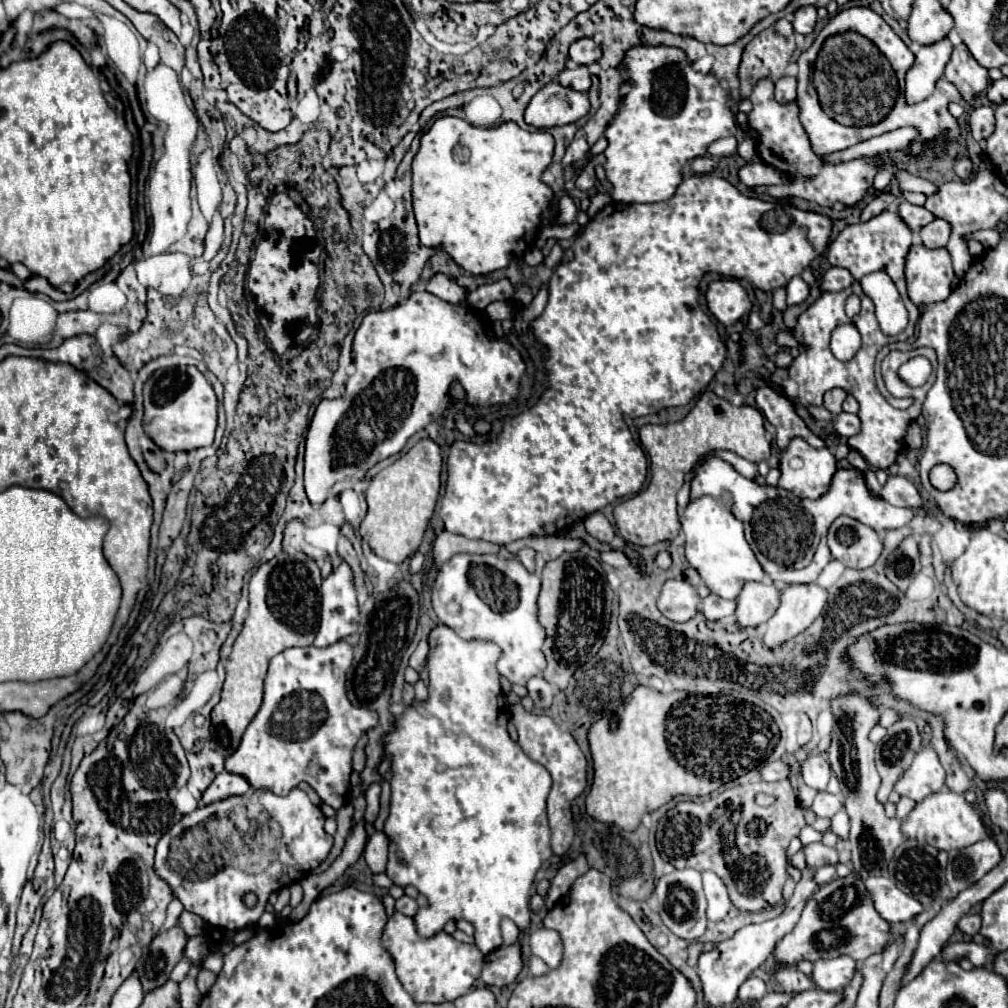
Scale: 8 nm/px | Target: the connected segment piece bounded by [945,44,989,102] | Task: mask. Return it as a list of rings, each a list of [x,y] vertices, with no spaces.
[[[965,44],[955,46],[951,60],[945,68],[945,78],[959,88],[961,96],[967,102],[975,94],[983,92],[989,84],[987,70],[981,64],[977,64],[977,60],[971,56],[971,52],[969,52],[969,48],[965,48]]]

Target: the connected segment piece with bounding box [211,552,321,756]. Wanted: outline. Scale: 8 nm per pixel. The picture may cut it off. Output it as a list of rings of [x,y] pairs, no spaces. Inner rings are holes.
[[[281,552],[273,560],[261,564],[257,572],[249,580],[249,616],[245,618],[243,630],[237,636],[233,644],[233,652],[229,656],[229,662],[225,666],[227,678],[225,686],[221,692],[219,704],[211,712],[211,742],[215,744],[213,750],[231,756],[237,750],[237,744],[241,742],[241,732],[245,732],[249,720],[257,714],[257,708],[261,706],[261,696],[263,696],[263,678],[267,674],[267,664],[269,660],[293,646],[311,646],[313,636],[317,634],[319,628],[319,616],[317,616],[317,598],[319,598],[319,588],[321,588],[321,572],[319,566],[313,558],[309,558],[303,552],[297,552],[293,556]]]

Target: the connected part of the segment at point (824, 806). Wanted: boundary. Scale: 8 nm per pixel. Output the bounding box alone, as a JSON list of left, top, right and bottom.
[811,792,843,818]

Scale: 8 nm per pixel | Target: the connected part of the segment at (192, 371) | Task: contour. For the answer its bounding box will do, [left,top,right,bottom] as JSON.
[143,366,217,452]

